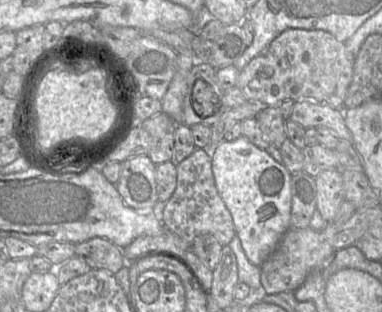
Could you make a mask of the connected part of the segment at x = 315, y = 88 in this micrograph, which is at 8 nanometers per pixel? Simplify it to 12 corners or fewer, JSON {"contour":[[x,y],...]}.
{"contour":[[290,28],[240,70],[267,107],[342,108],[355,55],[328,32]]}

